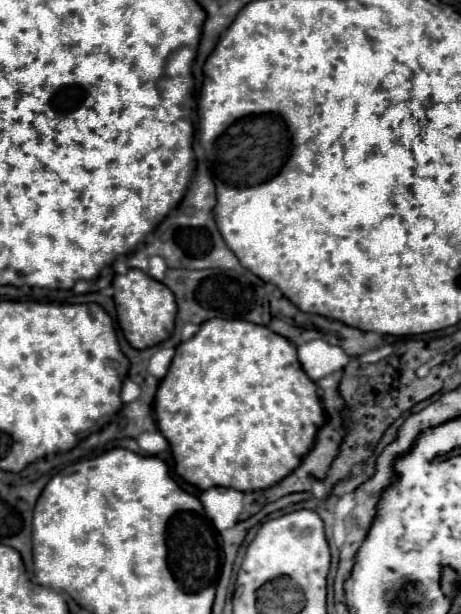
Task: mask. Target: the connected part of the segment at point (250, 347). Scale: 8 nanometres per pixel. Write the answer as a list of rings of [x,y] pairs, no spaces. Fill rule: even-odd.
[[[209,319],[205,321],[199,331],[195,333],[195,337],[191,337],[189,341],[183,341],[173,357],[173,363],[169,367],[169,373],[173,377],[165,377],[157,389],[155,395],[155,415],[157,415],[157,425],[159,431],[165,435],[165,439],[171,445],[173,457],[175,457],[175,471],[191,485],[195,485],[197,489],[209,489],[209,487],[233,487],[237,491],[257,491],[257,489],[267,489],[275,483],[279,483],[281,479],[285,479],[291,471],[295,471],[299,467],[299,461],[309,453],[309,449],[313,447],[315,435],[319,431],[319,427],[327,421],[327,413],[321,405],[319,393],[317,393],[317,385],[305,375],[305,371],[301,369],[301,363],[297,359],[297,349],[291,341],[287,341],[285,337],[273,333],[271,329],[263,327],[263,325],[255,325],[249,321],[241,321],[241,319]]]

